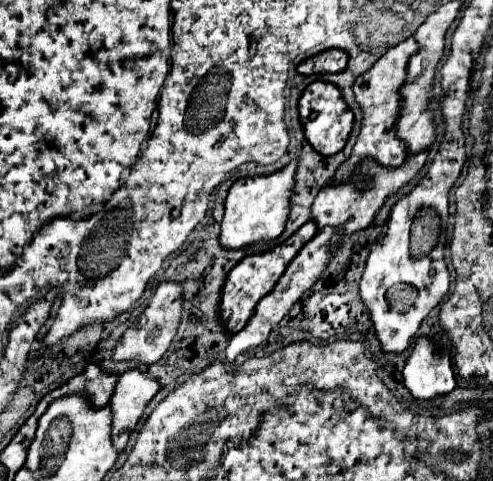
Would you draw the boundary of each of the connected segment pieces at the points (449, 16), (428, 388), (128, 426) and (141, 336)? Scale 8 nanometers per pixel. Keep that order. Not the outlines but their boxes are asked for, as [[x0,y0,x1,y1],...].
[[395,1,461,157],[403,337,455,401],[109,371,159,451],[113,281,181,365]]

